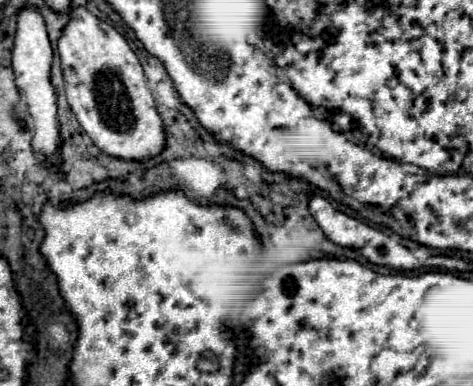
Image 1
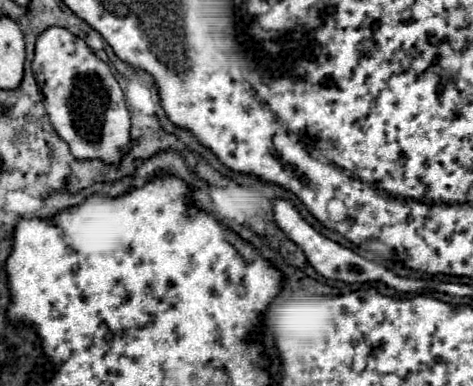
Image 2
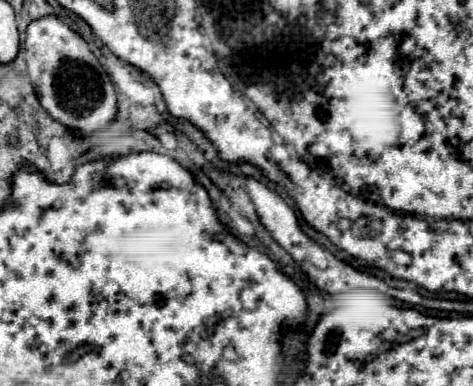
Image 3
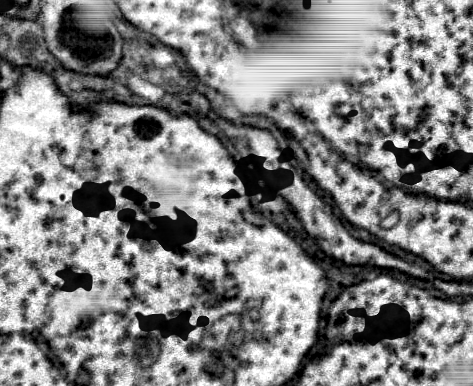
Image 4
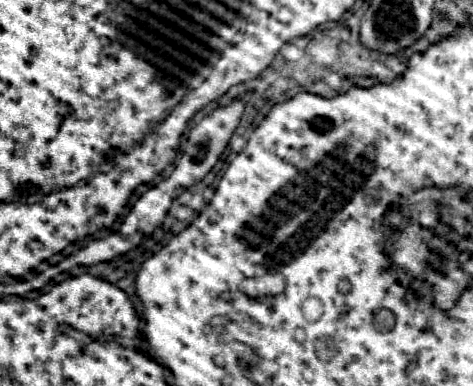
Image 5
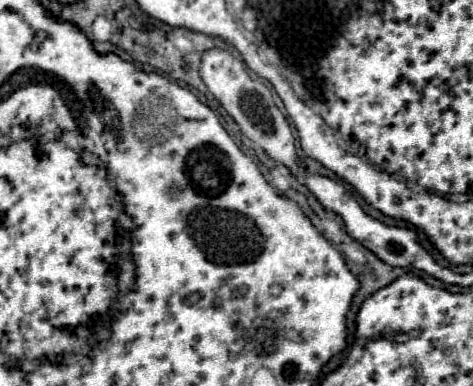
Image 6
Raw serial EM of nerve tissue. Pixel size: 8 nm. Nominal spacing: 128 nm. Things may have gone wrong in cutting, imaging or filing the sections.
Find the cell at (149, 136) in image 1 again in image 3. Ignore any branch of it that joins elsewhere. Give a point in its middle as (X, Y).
(71, 84)

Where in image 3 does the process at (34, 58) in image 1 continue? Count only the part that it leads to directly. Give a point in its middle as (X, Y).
(1, 23)

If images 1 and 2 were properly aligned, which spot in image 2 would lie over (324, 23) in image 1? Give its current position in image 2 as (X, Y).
(306, 51)

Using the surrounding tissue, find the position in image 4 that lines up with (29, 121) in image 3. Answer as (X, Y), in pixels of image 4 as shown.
(44, 90)

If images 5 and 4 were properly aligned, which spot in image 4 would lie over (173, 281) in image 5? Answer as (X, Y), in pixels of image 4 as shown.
(299, 281)

